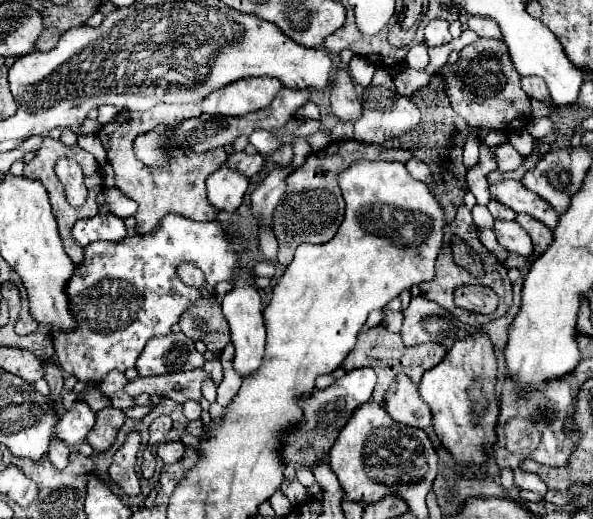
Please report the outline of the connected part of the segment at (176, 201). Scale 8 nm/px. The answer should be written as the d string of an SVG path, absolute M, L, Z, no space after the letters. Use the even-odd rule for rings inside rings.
M195 103L155 105L149 111L137 111L137 113L121 111L113 117L111 123L103 125L101 131L97 133L107 151L109 163L115 171L115 187L121 189L125 195L129 195L137 203L135 231L139 235L153 231L167 213L175 213L175 215L195 219L195 221L215 221L217 209L213 209L207 201L205 181L227 160L228 154L223 147L217 147L213 151L203 151L203 153L195 153L195 151L189 151L183 147L181 149L173 147L173 149L165 151L169 161L163 167L145 167L133 153L133 141L137 135L153 131L157 125L173 129L173 127L179 127L185 119L199 117L199 115L201 115L201 107Z

